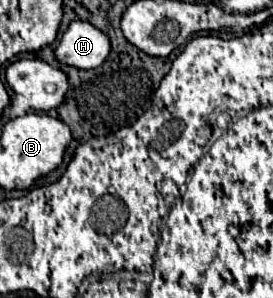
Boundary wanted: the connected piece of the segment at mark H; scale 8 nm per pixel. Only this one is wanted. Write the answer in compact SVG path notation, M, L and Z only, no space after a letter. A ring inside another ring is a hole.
M72 21L64 31L54 55L60 63L76 69L96 69L110 53L110 39L88 21Z

